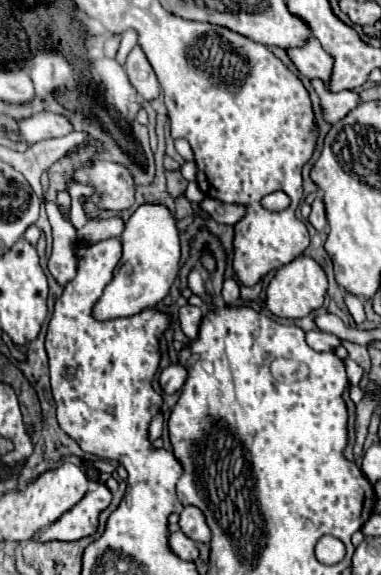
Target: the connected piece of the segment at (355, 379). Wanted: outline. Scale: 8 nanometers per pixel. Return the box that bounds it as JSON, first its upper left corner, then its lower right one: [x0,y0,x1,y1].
[343,358,364,386]

